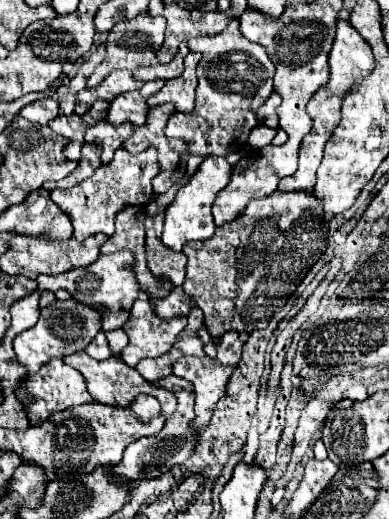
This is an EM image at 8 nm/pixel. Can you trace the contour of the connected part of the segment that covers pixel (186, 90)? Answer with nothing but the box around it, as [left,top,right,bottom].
[147,52,201,112]

